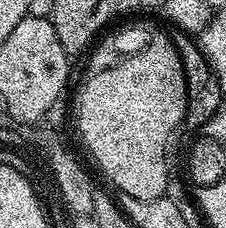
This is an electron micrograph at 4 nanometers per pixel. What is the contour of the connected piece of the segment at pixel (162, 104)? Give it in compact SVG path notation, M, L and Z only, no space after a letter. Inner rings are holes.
M136 24L121 32L111 32L95 45L96 53L84 72L80 93L76 96L76 128L89 154L96 159L97 166L116 187L117 193L125 192L130 194L130 198L153 200L165 195L167 190L170 175L168 139L175 134L176 127L179 129L183 125L184 113L188 111L182 58L178 58L171 35L152 24Z

